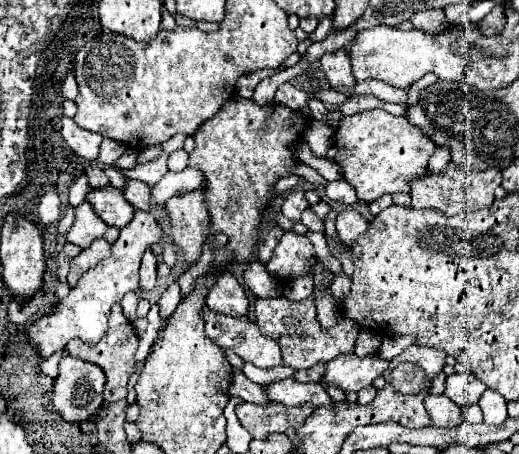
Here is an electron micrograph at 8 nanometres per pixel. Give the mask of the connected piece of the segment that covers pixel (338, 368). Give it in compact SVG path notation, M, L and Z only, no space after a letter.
M338 355L336 359L326 363L326 371L322 375L324 385L334 385L344 393L358 393L368 387L376 375L388 369L388 361L380 355L376 357L356 357L356 355Z

